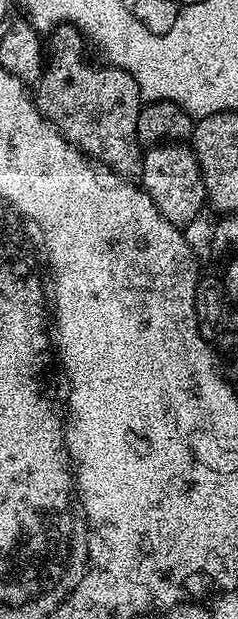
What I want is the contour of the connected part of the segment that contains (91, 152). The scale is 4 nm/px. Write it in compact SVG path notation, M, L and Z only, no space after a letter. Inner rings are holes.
M68 24L58 25L48 35L47 65L35 86L37 109L86 158L122 176L140 175L143 145L136 128L143 99L139 84L123 68L88 62L85 46L86 39Z

